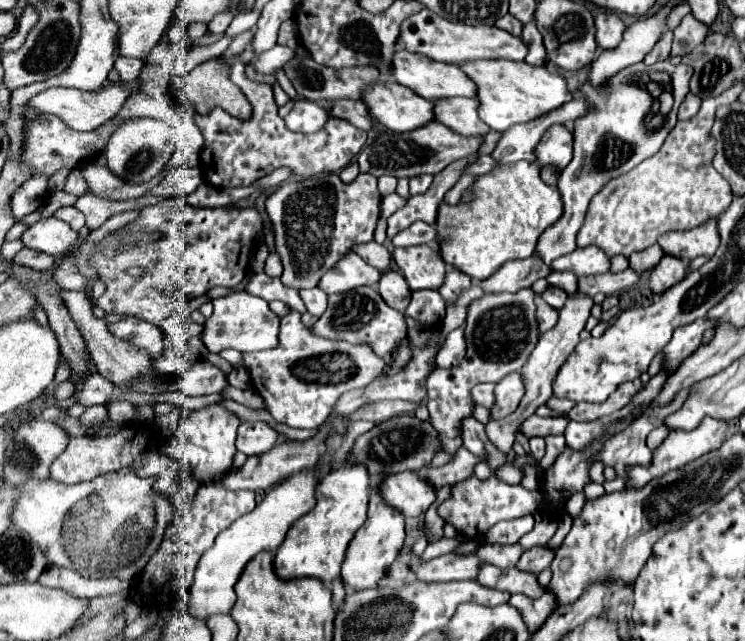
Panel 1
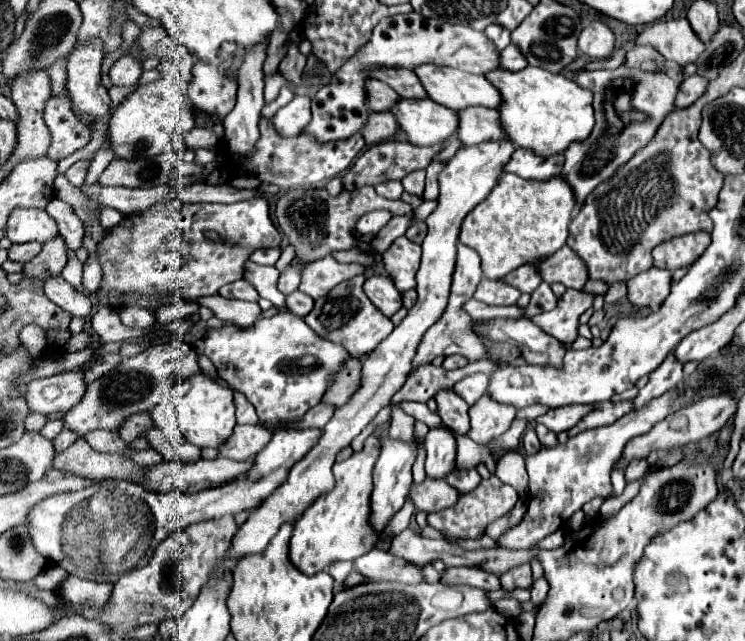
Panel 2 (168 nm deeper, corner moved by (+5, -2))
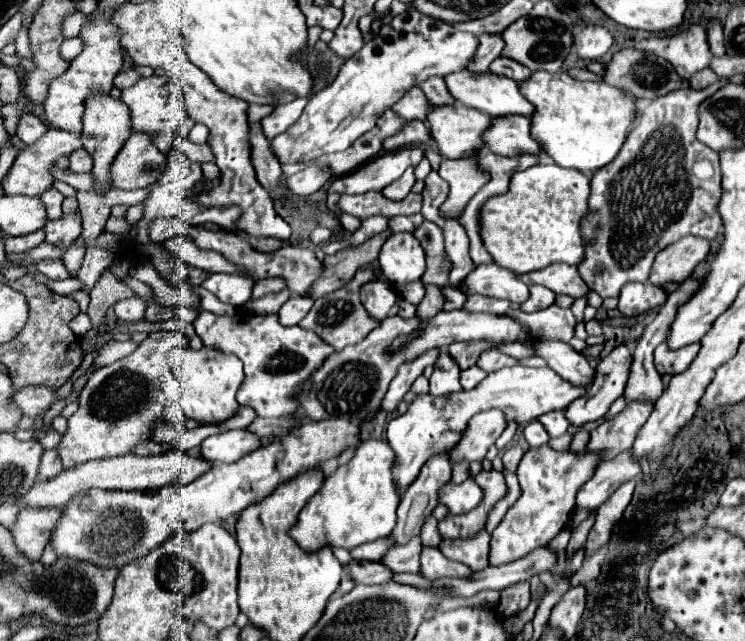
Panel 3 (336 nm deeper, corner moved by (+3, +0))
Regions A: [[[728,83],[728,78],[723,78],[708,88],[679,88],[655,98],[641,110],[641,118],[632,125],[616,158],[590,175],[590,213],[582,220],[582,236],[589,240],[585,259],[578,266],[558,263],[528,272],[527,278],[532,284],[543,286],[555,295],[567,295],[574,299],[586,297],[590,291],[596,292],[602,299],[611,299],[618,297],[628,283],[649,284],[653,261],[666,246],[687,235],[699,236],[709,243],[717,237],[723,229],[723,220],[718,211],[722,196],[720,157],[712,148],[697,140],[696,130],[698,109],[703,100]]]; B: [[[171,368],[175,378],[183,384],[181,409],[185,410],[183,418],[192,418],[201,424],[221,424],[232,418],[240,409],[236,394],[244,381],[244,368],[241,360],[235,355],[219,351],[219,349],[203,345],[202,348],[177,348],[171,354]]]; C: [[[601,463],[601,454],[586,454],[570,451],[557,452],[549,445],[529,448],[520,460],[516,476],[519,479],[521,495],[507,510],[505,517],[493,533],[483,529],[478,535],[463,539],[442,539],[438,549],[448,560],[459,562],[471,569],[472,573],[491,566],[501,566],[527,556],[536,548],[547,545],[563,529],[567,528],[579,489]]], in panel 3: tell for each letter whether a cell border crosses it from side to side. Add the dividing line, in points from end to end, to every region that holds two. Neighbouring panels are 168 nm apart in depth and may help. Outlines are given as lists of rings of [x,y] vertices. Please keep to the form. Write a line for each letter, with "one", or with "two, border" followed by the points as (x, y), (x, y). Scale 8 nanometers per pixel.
A: two, border (577, 266), (578, 275), (589, 291)
B: one
C: two, border (491, 533), (488, 553), (488, 562), (490, 564)

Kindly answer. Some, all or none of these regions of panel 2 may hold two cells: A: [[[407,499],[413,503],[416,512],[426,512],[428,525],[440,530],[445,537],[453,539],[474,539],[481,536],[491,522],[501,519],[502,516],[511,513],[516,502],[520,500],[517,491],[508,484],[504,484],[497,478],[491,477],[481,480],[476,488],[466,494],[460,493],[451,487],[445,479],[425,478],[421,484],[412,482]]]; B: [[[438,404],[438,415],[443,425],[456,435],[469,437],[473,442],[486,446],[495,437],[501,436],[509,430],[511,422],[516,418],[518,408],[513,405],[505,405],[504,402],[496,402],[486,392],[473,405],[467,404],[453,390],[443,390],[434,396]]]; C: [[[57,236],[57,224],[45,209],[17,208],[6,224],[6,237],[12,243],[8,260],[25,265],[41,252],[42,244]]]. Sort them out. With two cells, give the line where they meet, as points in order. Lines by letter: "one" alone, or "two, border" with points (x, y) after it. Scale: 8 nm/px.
A: two, border (460, 493), (452, 506), (432, 511), (428, 515)
B: two, border (470, 405), (467, 410), (469, 417), (468, 436)
C: two, border (12, 243), (37, 241), (41, 245)

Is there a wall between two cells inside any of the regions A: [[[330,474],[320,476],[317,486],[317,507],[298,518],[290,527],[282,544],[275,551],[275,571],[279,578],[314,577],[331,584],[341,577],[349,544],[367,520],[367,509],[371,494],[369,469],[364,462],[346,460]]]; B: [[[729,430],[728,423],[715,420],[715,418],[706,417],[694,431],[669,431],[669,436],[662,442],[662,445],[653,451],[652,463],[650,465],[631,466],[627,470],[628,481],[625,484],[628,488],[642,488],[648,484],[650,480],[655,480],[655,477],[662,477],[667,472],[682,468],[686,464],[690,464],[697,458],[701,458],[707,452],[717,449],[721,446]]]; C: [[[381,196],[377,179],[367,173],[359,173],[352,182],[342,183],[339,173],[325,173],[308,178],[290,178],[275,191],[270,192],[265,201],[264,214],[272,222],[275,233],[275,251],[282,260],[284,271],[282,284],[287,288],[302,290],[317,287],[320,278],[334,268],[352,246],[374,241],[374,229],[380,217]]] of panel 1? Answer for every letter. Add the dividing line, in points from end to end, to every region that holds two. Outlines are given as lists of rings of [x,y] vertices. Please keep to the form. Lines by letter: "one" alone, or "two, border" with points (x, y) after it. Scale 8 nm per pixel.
A: one
B: one
C: one

